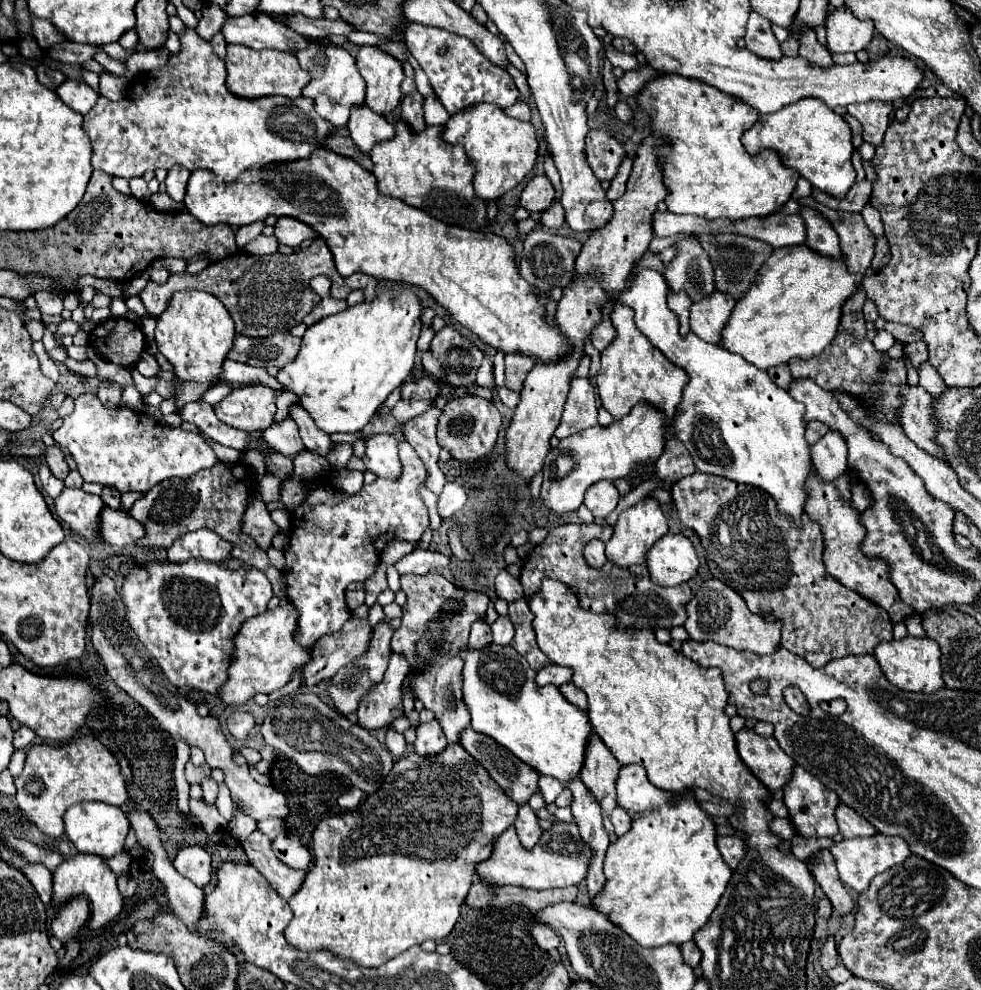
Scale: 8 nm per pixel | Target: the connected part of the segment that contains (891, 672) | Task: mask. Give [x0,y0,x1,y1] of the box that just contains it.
[874,637,944,693]

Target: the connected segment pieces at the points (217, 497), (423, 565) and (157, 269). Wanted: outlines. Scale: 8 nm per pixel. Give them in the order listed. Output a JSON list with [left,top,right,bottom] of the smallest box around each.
[[128,461,286,599],[395,549,448,575],[146,259,168,283]]

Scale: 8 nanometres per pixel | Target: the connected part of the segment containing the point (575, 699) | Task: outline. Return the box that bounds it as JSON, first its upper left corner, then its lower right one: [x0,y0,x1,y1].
[560,683,588,711]

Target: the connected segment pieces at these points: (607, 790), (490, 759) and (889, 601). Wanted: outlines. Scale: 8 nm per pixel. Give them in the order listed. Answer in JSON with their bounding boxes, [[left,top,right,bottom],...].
[[580,733,620,813],[460,727,538,805],[804,467,916,623]]

